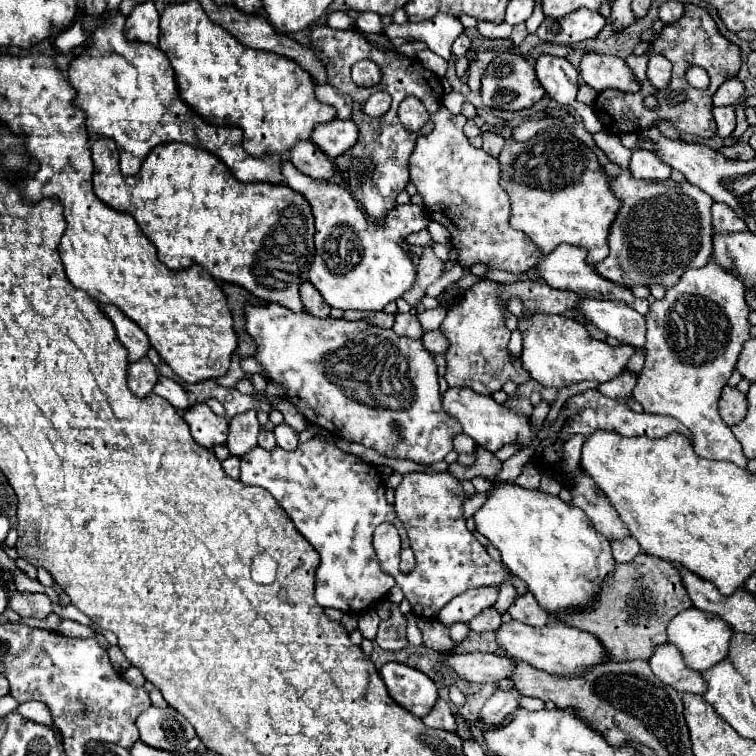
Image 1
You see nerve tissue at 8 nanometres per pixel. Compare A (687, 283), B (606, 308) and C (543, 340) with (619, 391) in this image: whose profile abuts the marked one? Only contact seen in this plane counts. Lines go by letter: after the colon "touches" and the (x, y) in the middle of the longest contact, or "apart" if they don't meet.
A: touches (633, 386)
B: apart
C: touches (614, 377)

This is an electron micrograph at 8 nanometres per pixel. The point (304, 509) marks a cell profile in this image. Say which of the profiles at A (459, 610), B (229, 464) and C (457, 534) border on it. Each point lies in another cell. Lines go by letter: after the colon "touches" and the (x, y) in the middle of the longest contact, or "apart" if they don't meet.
A: apart
B: touches (240, 468)
C: touches (399, 547)

